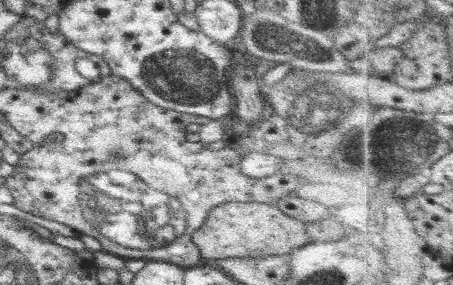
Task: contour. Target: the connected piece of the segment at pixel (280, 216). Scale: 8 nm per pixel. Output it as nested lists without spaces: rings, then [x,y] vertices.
[[[256,202],[221,203],[213,207],[207,213],[204,223],[191,233],[191,240],[203,260],[285,255],[312,242],[300,220],[272,209],[270,204]]]

